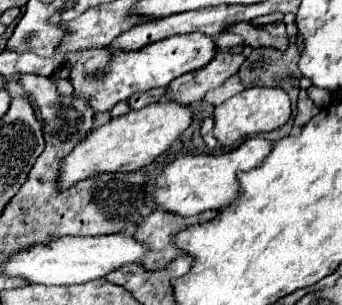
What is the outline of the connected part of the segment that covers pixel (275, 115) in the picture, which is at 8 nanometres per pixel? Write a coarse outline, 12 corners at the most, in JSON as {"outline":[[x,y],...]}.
{"outline":[[252,87],[214,109],[222,145],[290,119],[282,89]]}

